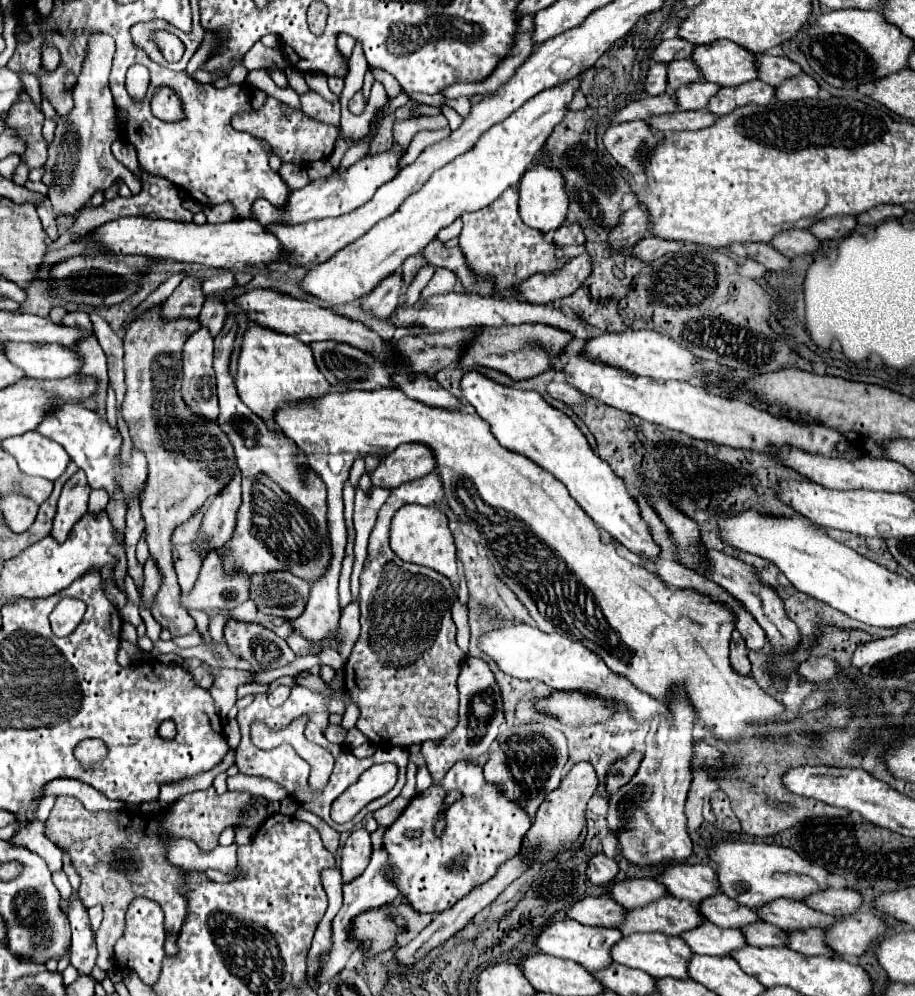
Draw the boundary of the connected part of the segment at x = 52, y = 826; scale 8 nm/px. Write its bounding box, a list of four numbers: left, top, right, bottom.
[44,789,269,969]

